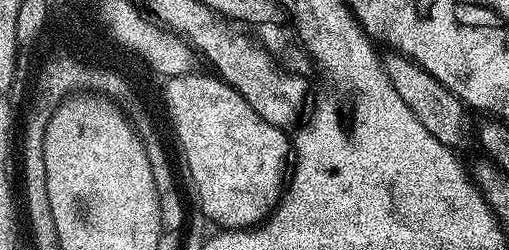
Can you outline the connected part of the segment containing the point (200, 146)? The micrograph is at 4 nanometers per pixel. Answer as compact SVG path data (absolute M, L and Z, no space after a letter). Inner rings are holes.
M181 77L168 79L164 99L168 102L168 115L176 126L176 139L184 150L184 163L192 174L200 207L208 219L213 219L220 229L242 229L247 223L267 220L276 211L286 187L284 166L290 163L290 139L283 130L272 127L260 119L235 88L214 79Z

